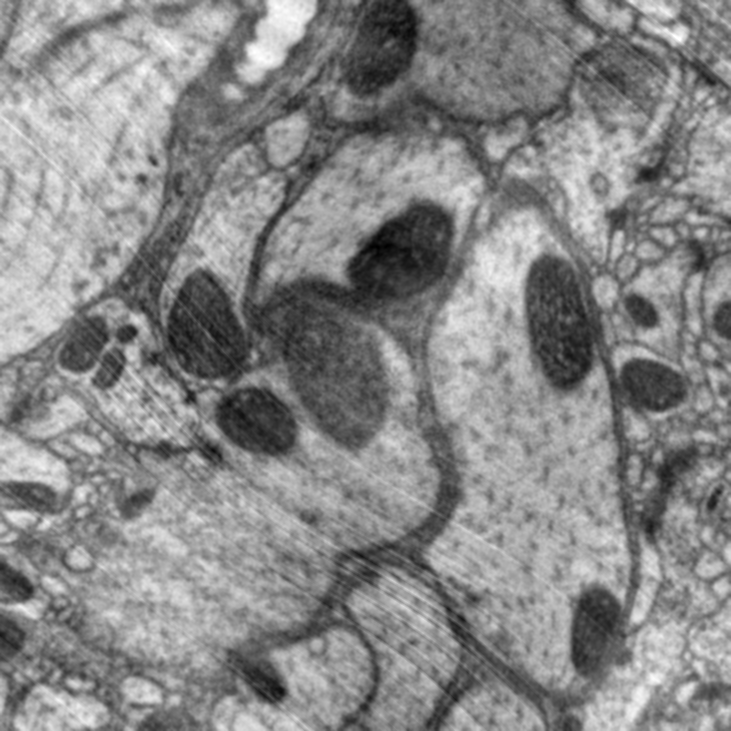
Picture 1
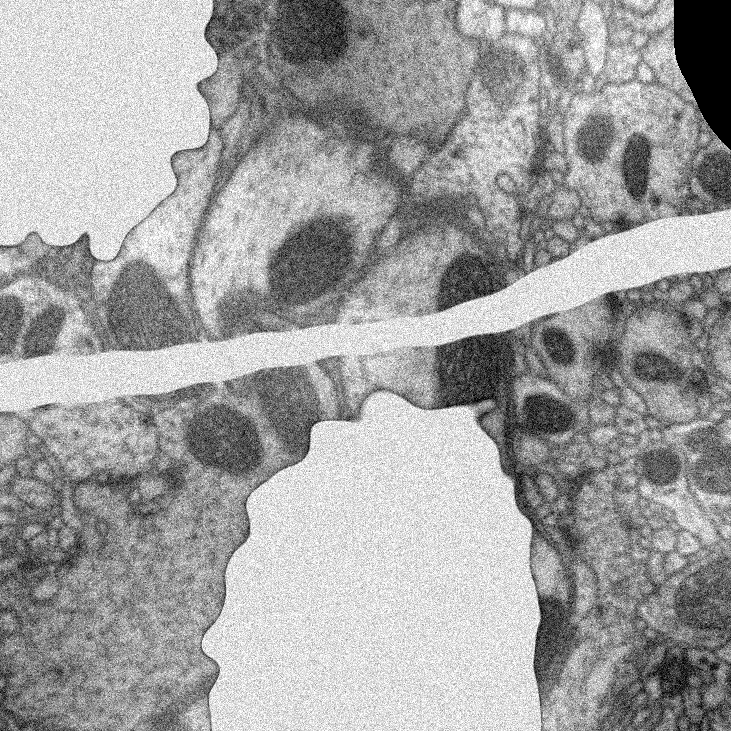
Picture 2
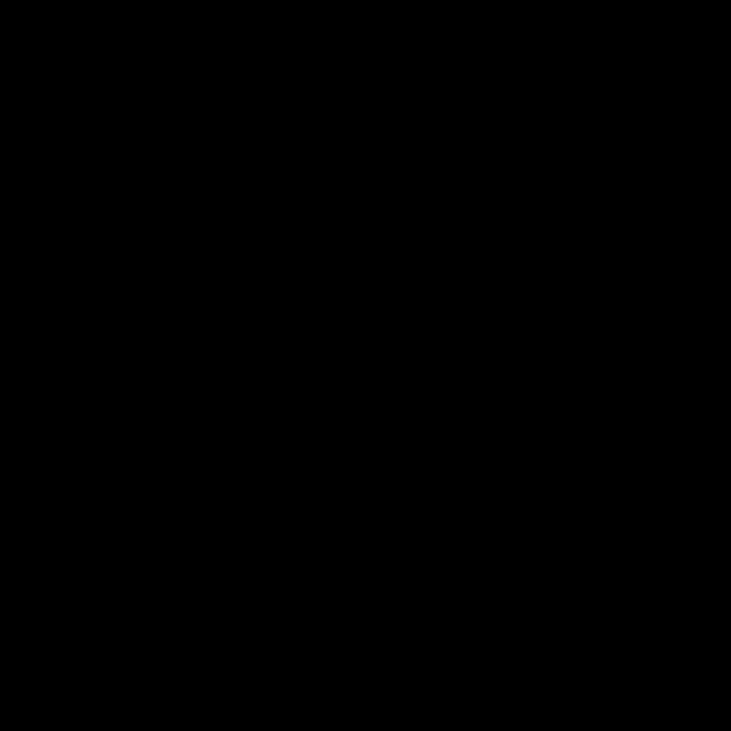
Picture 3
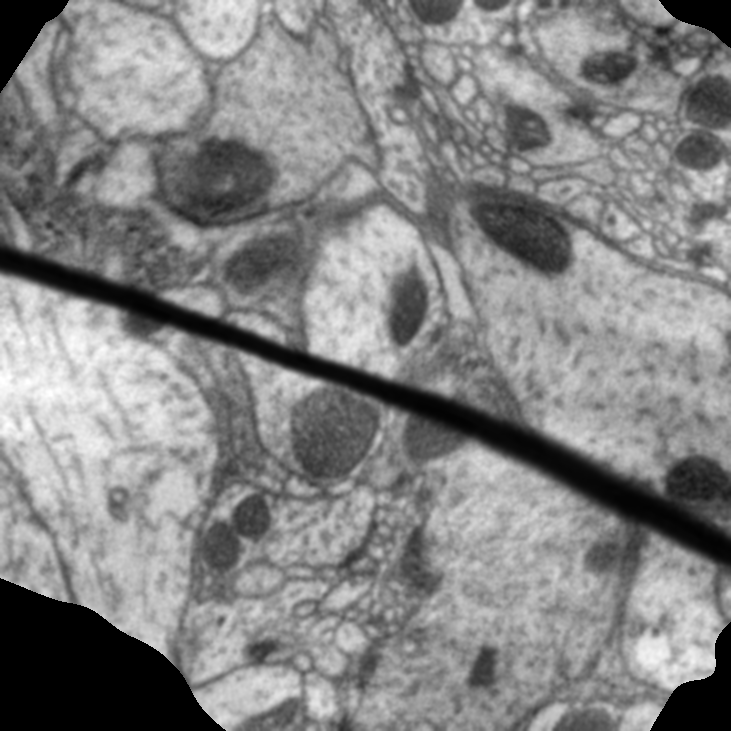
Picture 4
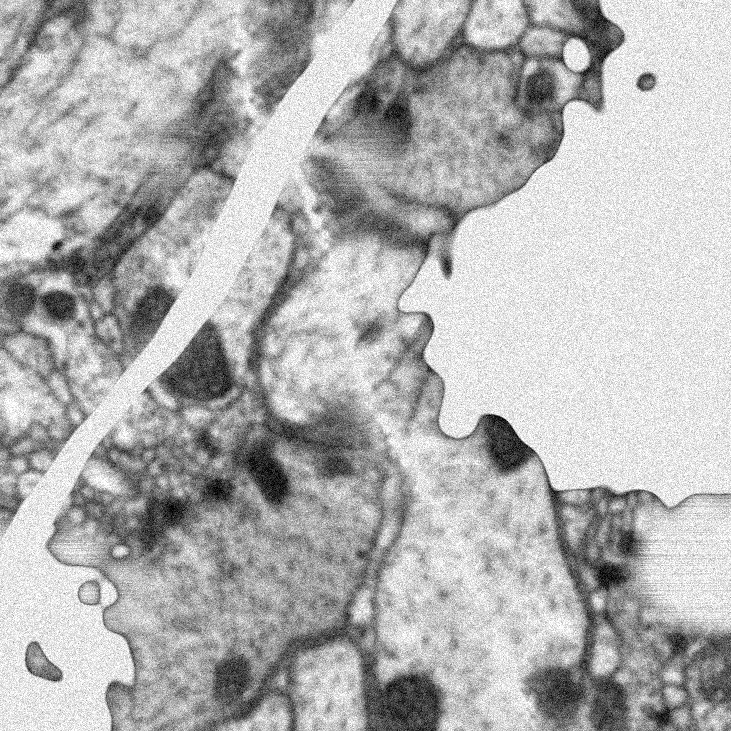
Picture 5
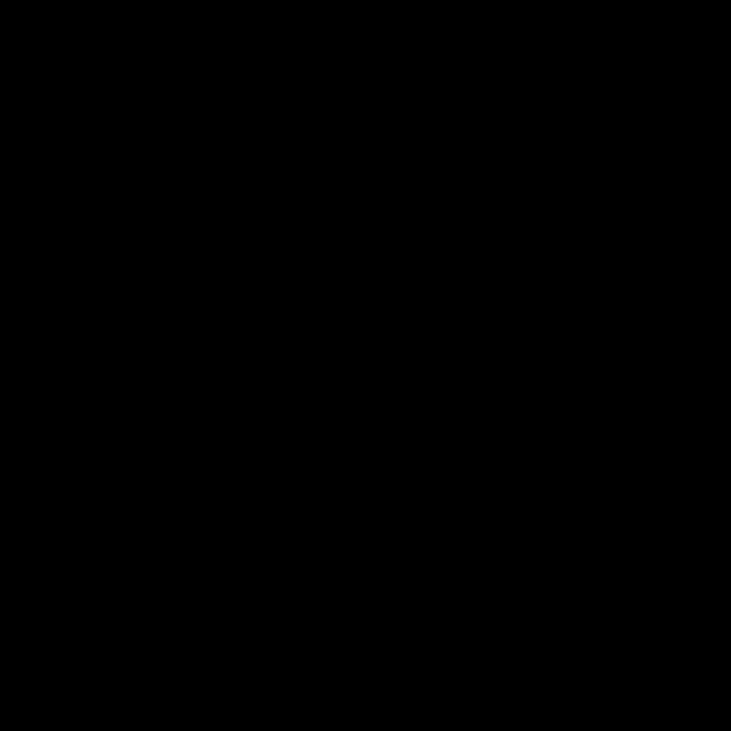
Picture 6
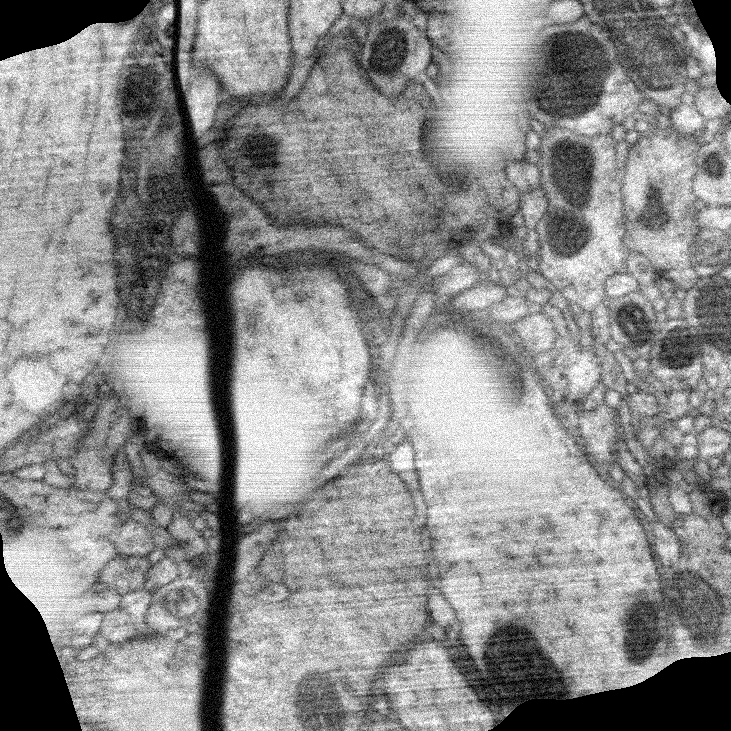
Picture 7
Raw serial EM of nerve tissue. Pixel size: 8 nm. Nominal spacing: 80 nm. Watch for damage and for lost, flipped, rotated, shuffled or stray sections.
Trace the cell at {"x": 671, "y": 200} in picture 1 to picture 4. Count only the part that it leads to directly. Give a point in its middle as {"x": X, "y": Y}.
{"x": 437, "y": 62}

